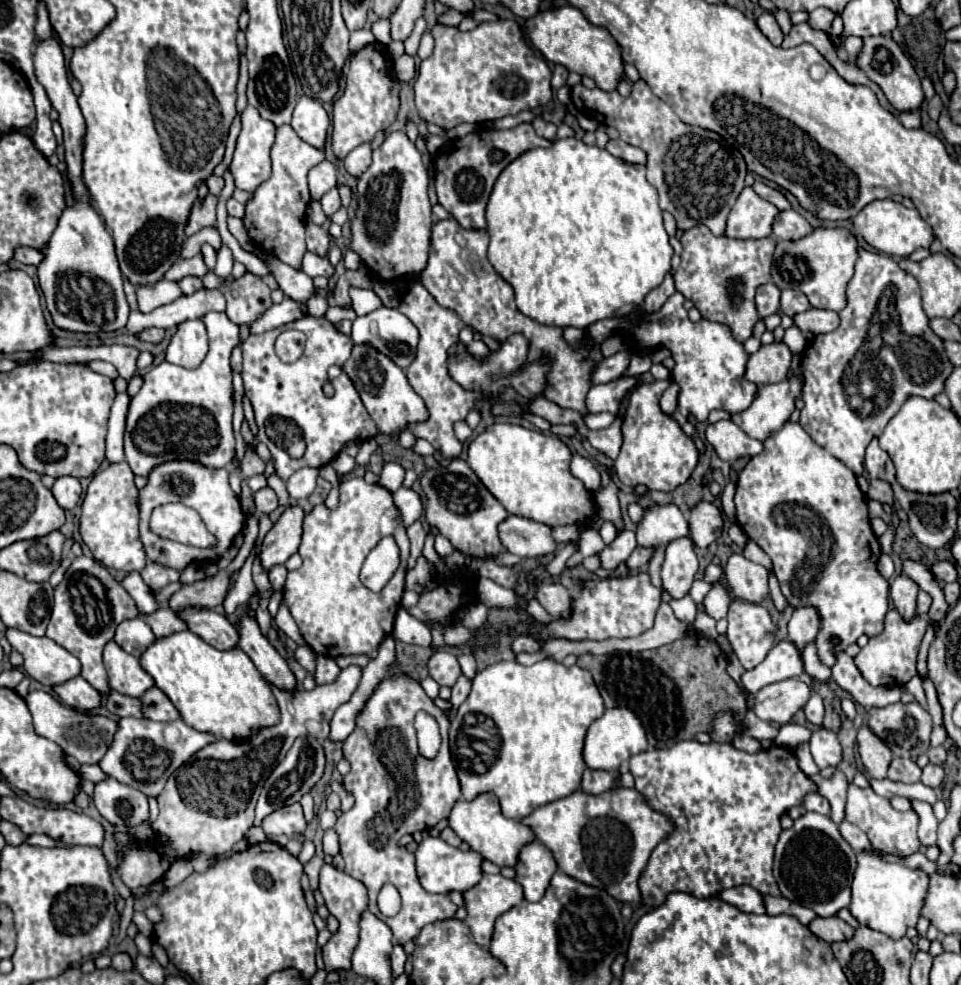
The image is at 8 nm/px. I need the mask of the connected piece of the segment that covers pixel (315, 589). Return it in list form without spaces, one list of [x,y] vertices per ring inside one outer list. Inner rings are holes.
[[[348,478],[342,480],[340,488],[340,504],[336,510],[328,510],[324,504],[314,506],[314,510],[304,518],[302,524],[302,542],[298,548],[302,556],[302,566],[294,572],[288,572],[284,584],[284,604],[288,606],[292,618],[296,620],[306,644],[320,656],[338,658],[344,654],[366,654],[370,660],[378,656],[378,648],[386,636],[392,634],[394,618],[400,608],[400,598],[404,592],[404,574],[406,562],[410,554],[410,542],[406,536],[406,528],[396,518],[396,508],[392,502],[392,494],[380,484],[368,484],[364,478]],[[394,536],[400,548],[400,570],[390,580],[390,586],[384,586],[380,592],[372,592],[362,586],[358,574],[364,564],[368,552],[384,538]]]

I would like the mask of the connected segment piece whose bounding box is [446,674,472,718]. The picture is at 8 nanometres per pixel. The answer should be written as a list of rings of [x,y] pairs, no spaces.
[[[460,674],[458,682],[452,686],[452,698],[450,698],[450,702],[452,702],[452,710],[446,712],[450,718],[454,716],[454,712],[458,710],[458,706],[468,698],[468,694],[470,694],[470,686],[472,686],[470,678],[464,676],[464,674]]]

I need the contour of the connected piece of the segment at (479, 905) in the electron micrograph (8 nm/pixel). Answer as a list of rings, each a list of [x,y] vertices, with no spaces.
[[[482,874],[482,880],[462,896],[468,912],[464,924],[470,928],[472,940],[482,948],[490,946],[494,920],[524,898],[522,886],[502,874]]]

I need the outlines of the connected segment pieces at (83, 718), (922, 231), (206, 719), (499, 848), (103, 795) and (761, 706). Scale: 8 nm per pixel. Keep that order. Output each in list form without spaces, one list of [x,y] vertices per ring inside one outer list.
[[[44,690],[30,692],[24,700],[30,708],[36,734],[54,740],[66,754],[74,756],[80,764],[98,764],[98,760],[102,760],[110,744],[114,742],[114,732],[118,732],[118,722],[108,716],[88,714],[76,708],[70,708],[66,704],[60,704],[54,696],[50,696]]]
[[[886,198],[886,200],[874,200],[866,208],[862,208],[854,216],[854,232],[858,236],[862,236],[878,252],[892,254],[892,256],[902,256],[902,258],[908,258],[918,248],[930,248],[932,242],[934,242],[934,232],[920,218],[918,210],[906,208],[904,204],[894,202],[890,198]]]
[[[190,630],[156,638],[140,656],[142,668],[172,700],[182,720],[200,730],[228,740],[246,740],[264,726],[278,722],[276,700],[254,662],[240,648],[218,650]]]
[[[484,792],[478,794],[472,802],[468,800],[458,800],[458,804],[454,804],[450,816],[448,816],[448,826],[478,854],[482,854],[482,858],[494,862],[496,866],[514,866],[518,860],[518,852],[524,844],[534,840],[534,834],[528,826],[524,826],[518,820],[506,818],[500,812],[498,806],[498,798],[492,792]]]
[[[114,778],[94,784],[94,804],[98,812],[120,830],[132,830],[148,818],[146,796]]]
[[[788,678],[762,688],[754,698],[754,712],[764,722],[786,724],[808,702],[810,688],[798,678]]]

